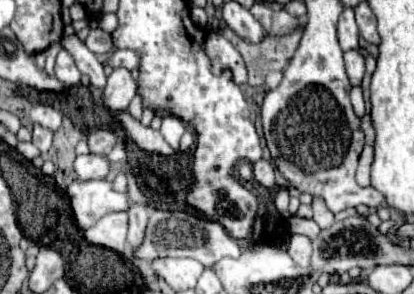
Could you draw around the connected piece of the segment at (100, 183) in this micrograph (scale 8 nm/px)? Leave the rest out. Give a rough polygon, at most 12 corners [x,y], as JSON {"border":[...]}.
{"border":[[73,180],[67,188],[81,230],[129,208],[111,180]]}

